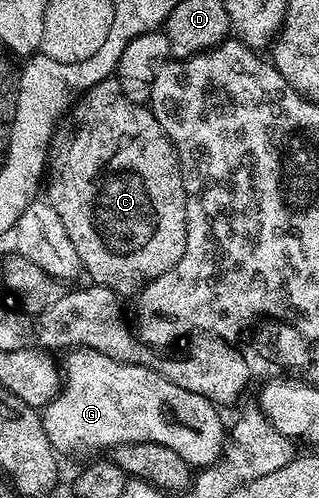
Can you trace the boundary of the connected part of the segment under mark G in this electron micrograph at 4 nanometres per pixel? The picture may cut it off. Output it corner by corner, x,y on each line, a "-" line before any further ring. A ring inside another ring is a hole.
74,347
66,355
69,356
65,359
65,367
63,363
63,378
57,396
41,411
41,424
58,456
81,455
84,451
97,451
100,447
112,449
122,443
158,443
167,445
167,449
175,449
182,461
193,469
210,467
222,458
227,423
217,412
220,411
218,404
199,393
179,389
179,385
163,377
160,371
141,363
131,365
115,361
115,357
103,357
103,353
95,353
95,349
86,347

